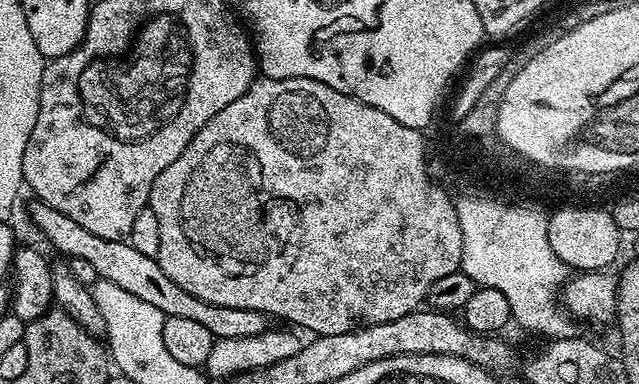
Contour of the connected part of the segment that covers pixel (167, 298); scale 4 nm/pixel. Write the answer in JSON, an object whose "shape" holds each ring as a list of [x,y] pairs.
{"shape":[[[36,200],[32,206],[32,222],[40,229],[40,234],[57,250],[57,255],[65,259],[77,258],[91,263],[100,280],[110,284],[118,284],[125,292],[138,296],[138,300],[146,300],[146,304],[154,304],[163,312],[165,318],[170,316],[187,316],[189,320],[198,320],[198,324],[210,328],[213,336],[218,338],[233,338],[234,336],[258,336],[269,329],[269,315],[251,310],[250,308],[222,308],[218,304],[206,304],[196,296],[190,296],[184,288],[178,288],[166,272],[156,263],[155,258],[138,252],[126,240],[106,240],[102,236],[94,236],[94,232],[86,232],[82,224],[70,220],[58,208],[50,208],[45,202]]]}

